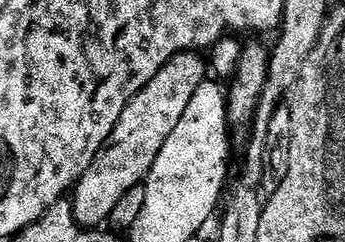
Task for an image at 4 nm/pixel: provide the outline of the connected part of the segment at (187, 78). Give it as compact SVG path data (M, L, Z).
M199 52L179 53L160 68L158 75L154 75L142 91L138 91L126 111L122 111L112 138L98 151L94 163L90 163L74 186L70 200L79 225L103 226L122 197L147 178L154 167L154 159L158 159L158 151L162 151L166 139L170 139L174 127L178 127L186 107L190 107L190 99L194 99L194 91L198 91L209 73L209 66Z

